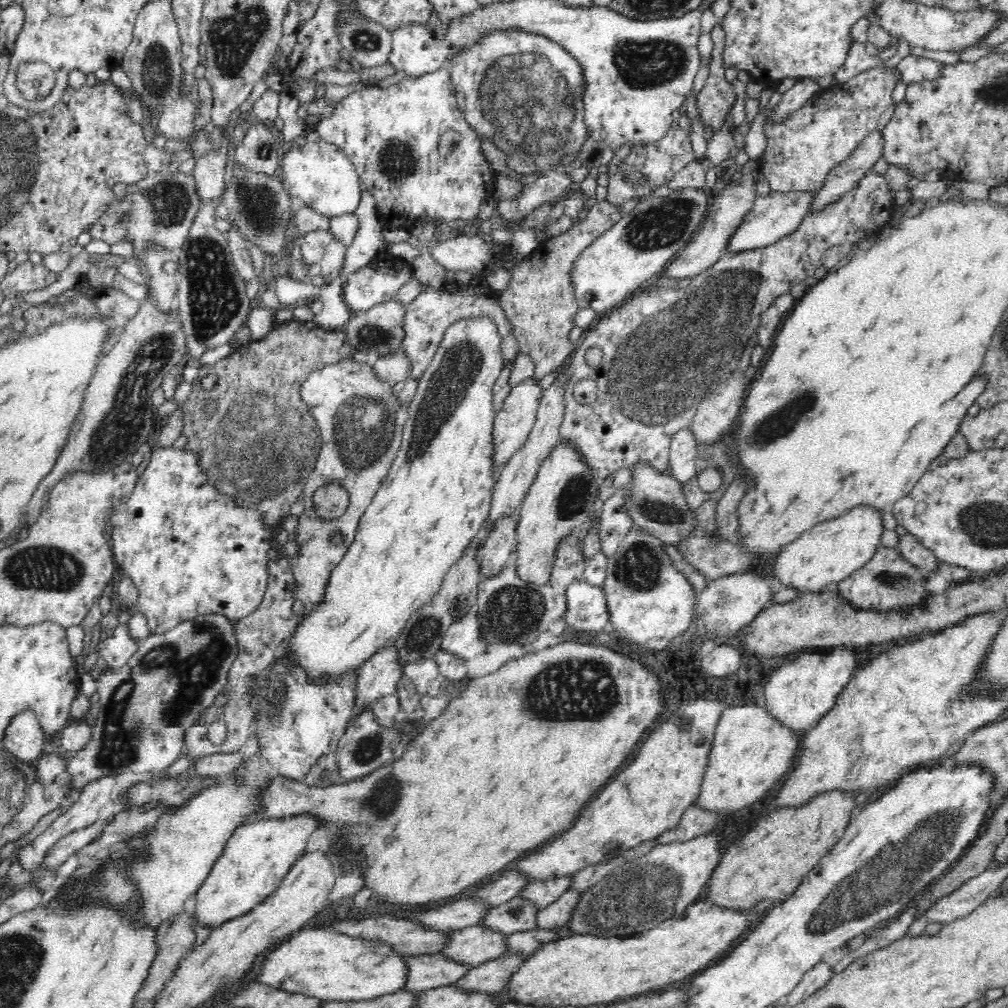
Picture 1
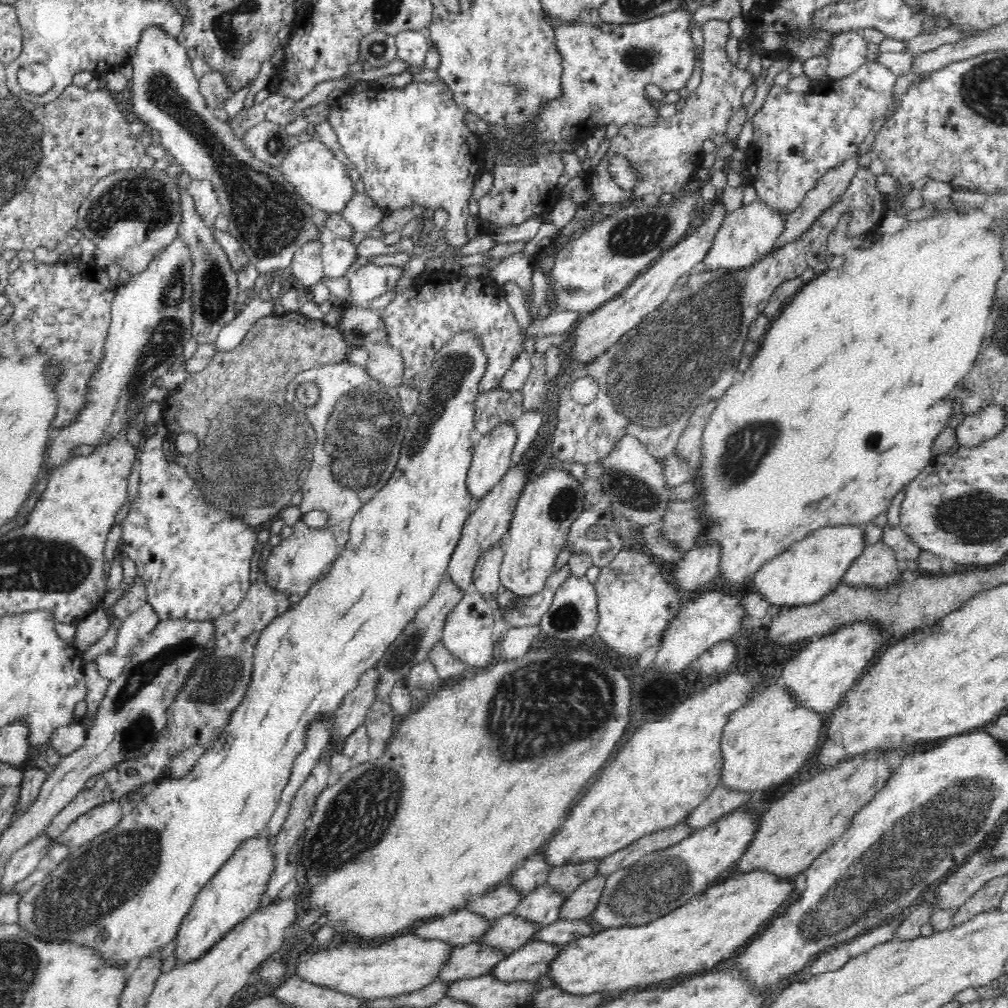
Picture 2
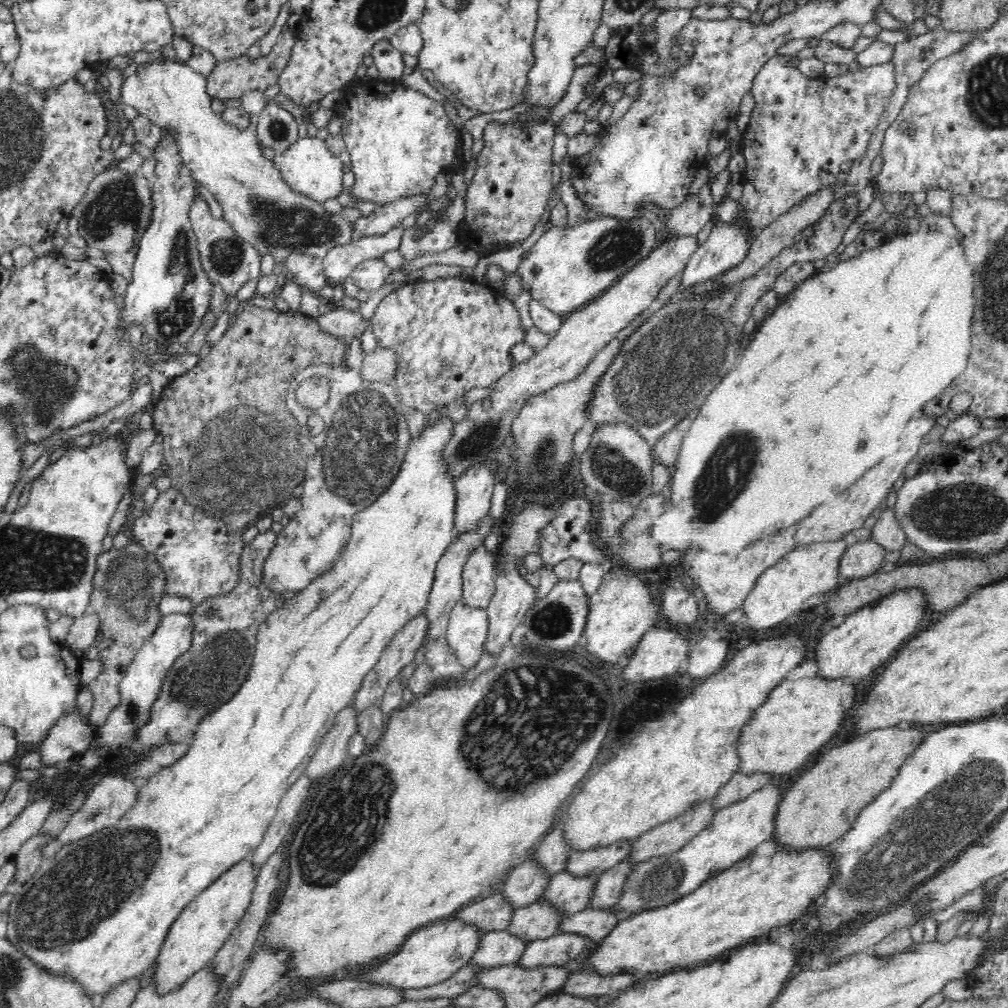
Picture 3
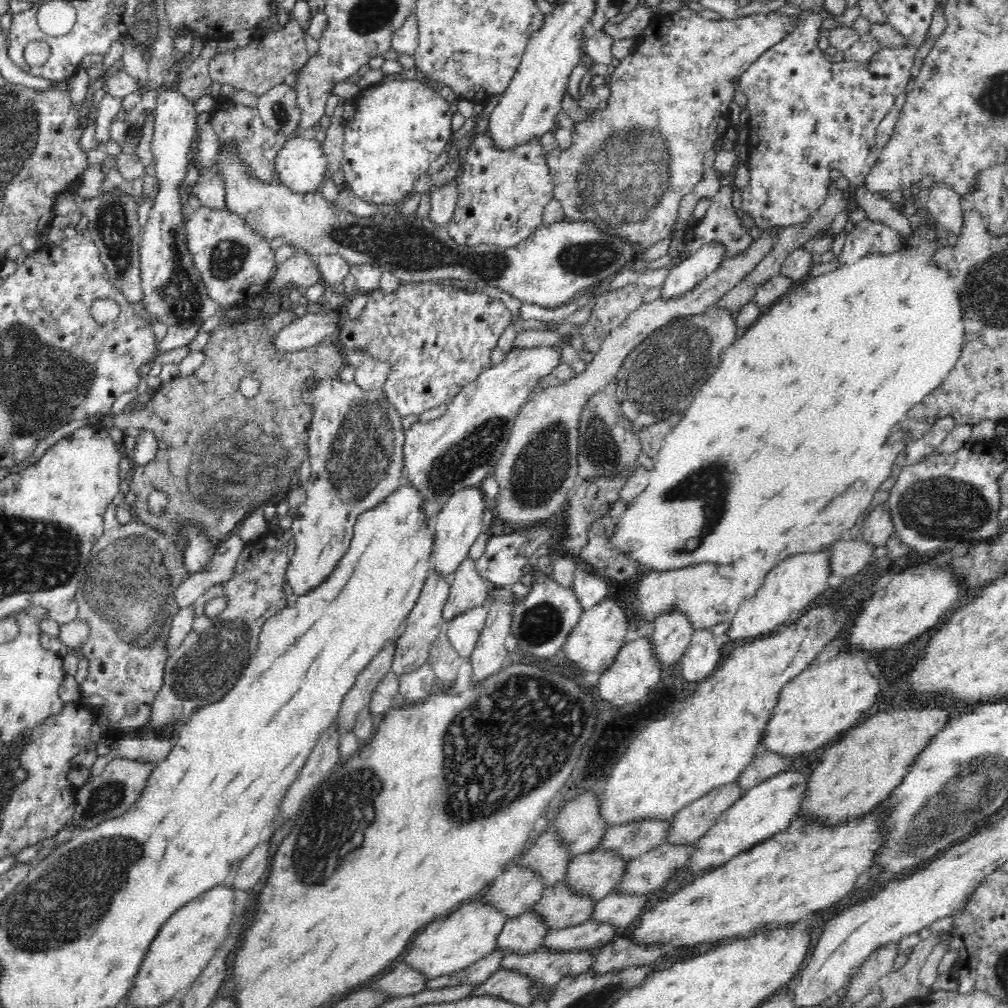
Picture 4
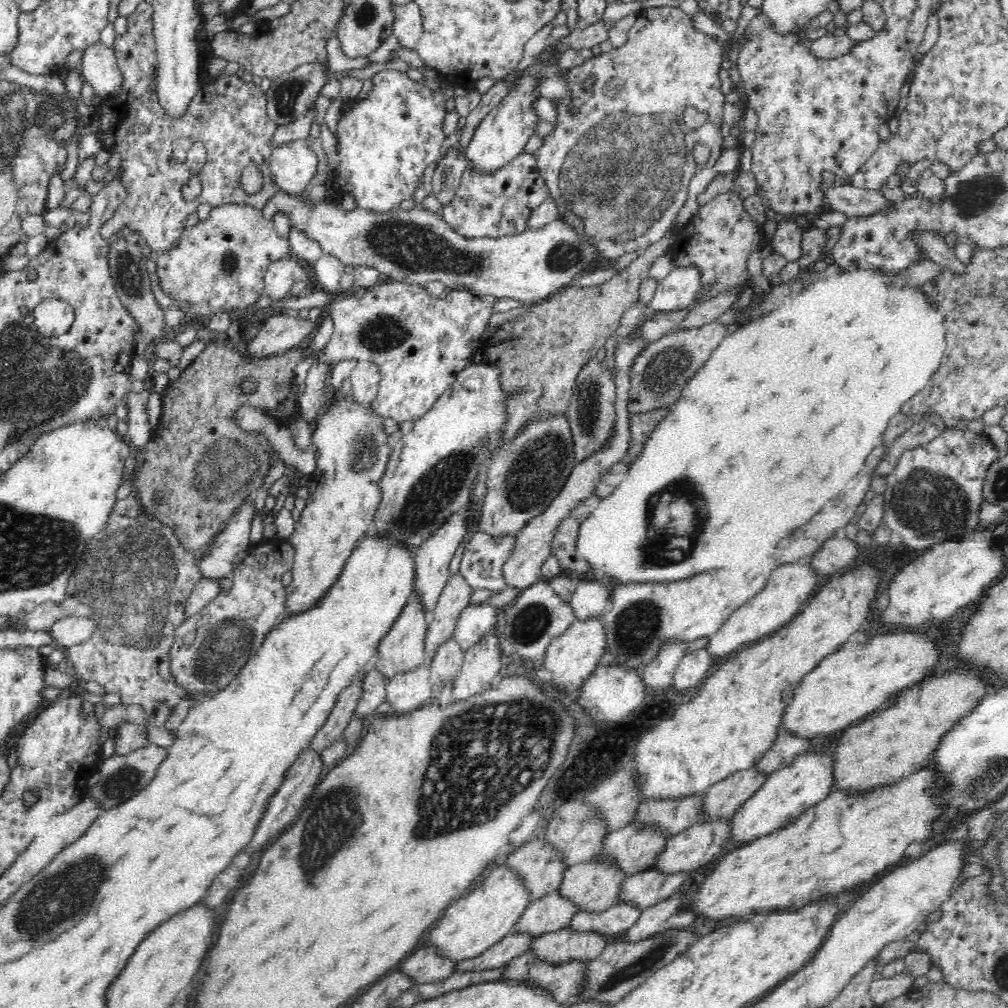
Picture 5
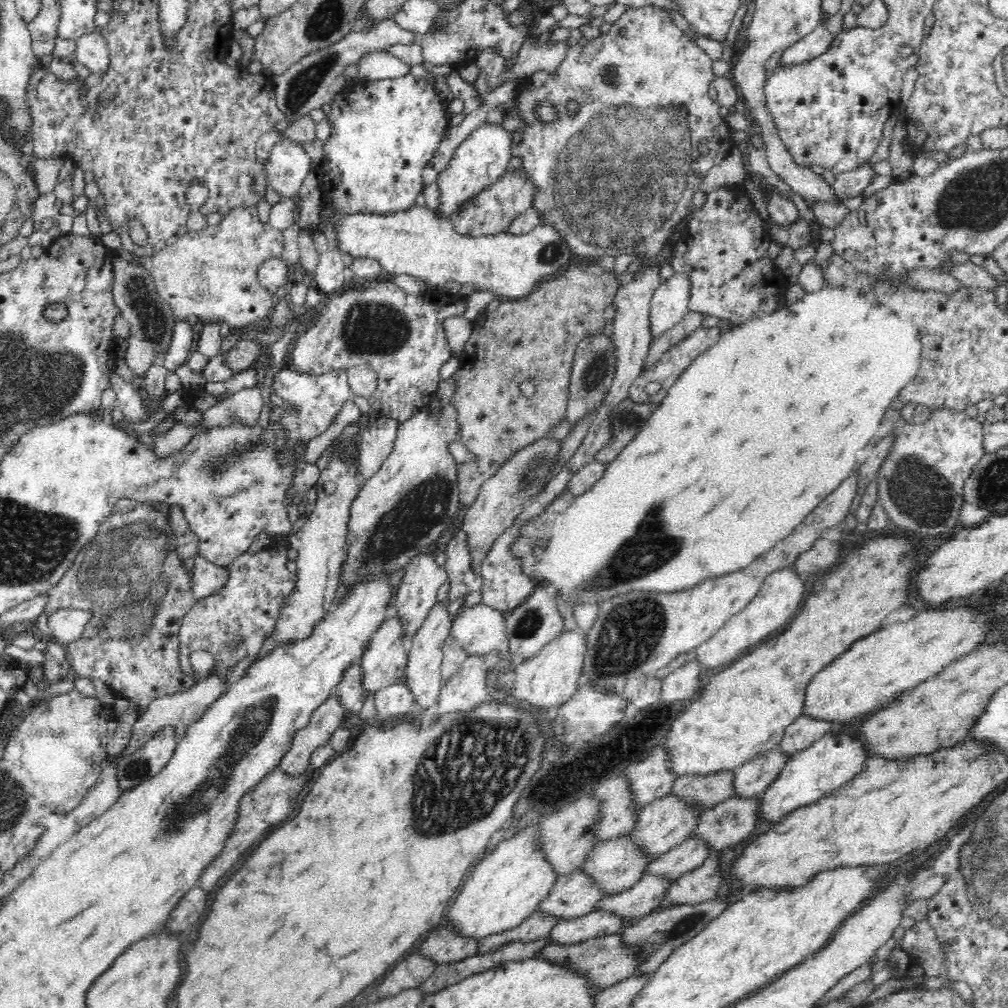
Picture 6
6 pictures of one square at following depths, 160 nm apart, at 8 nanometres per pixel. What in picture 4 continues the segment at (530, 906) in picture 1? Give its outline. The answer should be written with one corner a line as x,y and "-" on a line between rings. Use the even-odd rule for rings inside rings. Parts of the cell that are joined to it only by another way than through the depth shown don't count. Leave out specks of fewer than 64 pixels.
597,847
573,857
566,879
574,889
581,894
590,894
598,902
618,888
629,861
616,849

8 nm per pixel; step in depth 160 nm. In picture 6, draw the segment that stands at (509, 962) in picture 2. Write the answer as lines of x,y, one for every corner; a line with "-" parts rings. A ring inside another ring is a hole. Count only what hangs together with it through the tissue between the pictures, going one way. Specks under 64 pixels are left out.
644,871
643,875
627,889
618,894
605,894
597,909
618,914
631,921
654,911
666,899
674,880
668,875

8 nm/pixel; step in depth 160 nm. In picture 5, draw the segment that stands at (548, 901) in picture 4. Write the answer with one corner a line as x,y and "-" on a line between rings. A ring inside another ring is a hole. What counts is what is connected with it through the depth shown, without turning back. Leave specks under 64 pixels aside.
600,853
590,861
568,866
560,884
560,891
563,896
579,905
579,911
604,912
619,900
626,878
628,874
620,867
620,863
610,857
610,853

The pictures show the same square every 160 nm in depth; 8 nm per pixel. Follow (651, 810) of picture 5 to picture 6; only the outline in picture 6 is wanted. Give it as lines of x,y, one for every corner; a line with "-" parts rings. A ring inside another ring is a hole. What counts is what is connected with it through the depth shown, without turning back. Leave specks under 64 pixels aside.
733,769
719,770
711,773
684,773
676,778
672,793
696,801
704,808
722,802
734,795
736,775

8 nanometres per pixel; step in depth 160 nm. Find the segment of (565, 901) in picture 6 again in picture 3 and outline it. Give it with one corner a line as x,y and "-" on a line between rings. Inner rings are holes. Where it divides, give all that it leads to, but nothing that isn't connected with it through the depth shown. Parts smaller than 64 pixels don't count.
508,928
485,932
480,948
474,952
475,956
470,964
478,964
483,971
487,968
519,963
528,944
529,942
524,938
511,934

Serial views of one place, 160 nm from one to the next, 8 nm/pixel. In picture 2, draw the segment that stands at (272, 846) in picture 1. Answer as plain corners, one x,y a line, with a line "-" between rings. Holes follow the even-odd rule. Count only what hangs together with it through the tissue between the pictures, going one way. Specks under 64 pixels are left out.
266,834
242,842
234,856
218,870
214,878
200,891
194,904
192,904
190,912
184,916
180,928
178,928
178,934
174,939
174,944
176,944
174,946
174,958
178,961
178,965
190,965
200,961
208,953
208,950
212,949
212,946
216,946
237,925
245,922
258,910
260,900
262,900
262,895
264,894
265,882
270,876
273,867
273,853
270,848
271,845

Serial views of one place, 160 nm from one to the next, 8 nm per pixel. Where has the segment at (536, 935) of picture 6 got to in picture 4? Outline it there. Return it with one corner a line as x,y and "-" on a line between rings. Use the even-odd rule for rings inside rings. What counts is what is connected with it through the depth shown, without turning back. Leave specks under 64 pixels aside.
496,949
464,970
434,977
434,982
430,982
430,986
440,988
459,984
480,984
503,966
503,961
509,956
509,953
508,949

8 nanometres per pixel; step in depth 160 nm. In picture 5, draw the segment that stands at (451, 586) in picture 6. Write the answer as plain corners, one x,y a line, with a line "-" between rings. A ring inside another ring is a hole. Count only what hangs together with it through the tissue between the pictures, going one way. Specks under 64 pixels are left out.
474,532
462,544
462,560
457,569
471,590
505,590
499,568
507,558
513,537
492,538
489,534

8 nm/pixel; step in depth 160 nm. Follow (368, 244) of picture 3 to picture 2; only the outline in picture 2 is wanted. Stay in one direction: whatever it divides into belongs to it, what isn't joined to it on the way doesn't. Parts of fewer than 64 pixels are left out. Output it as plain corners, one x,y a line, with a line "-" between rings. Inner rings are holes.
336,237
334,240
322,244
321,257
325,276
340,278
360,260
358,244
349,239

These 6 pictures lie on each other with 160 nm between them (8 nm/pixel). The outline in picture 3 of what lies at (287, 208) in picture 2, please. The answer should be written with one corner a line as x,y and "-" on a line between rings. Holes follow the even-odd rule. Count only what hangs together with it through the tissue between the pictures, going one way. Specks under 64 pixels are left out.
152,56
150,61
137,67
134,76
128,76
122,82
119,100
140,113
150,117
160,127
174,127
178,133
180,155
186,166
190,167
192,178
213,195
223,208
223,220
228,222
245,242
250,242
262,254
274,254
276,260
282,260
291,254
309,254
323,259
336,246
348,246
361,234
357,234
355,224
346,220
342,214
330,214
321,202
293,191
279,173
276,163
264,158
258,148
257,123
258,116
250,115
252,126
248,130
240,130
228,124
221,115
211,108
213,98
207,92
207,78
196,72
187,63

